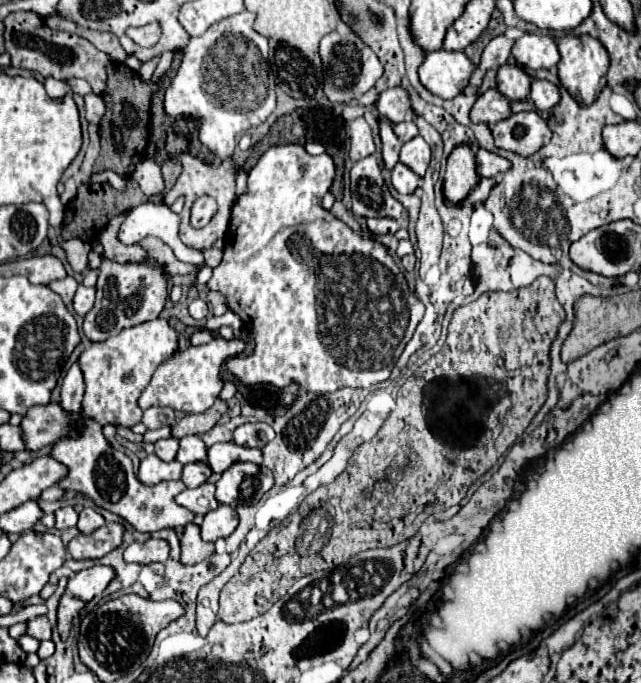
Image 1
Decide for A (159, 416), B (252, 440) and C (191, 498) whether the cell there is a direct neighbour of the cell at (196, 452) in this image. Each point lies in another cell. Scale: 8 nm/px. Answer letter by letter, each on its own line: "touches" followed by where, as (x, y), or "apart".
A: apart
B: apart
C: apart

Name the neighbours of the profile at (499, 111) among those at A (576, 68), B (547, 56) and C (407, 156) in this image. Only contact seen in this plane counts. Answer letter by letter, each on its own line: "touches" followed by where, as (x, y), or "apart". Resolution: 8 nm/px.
A: apart
B: apart
C: apart

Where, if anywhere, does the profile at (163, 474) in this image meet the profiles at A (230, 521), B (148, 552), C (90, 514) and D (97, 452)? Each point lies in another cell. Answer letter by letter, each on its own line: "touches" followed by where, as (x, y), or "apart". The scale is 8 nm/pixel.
A: apart
B: apart
C: apart
D: touches (156, 483)

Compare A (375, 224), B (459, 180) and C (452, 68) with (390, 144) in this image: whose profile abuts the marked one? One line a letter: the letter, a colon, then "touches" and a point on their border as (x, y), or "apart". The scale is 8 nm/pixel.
A: apart
B: apart
C: apart

